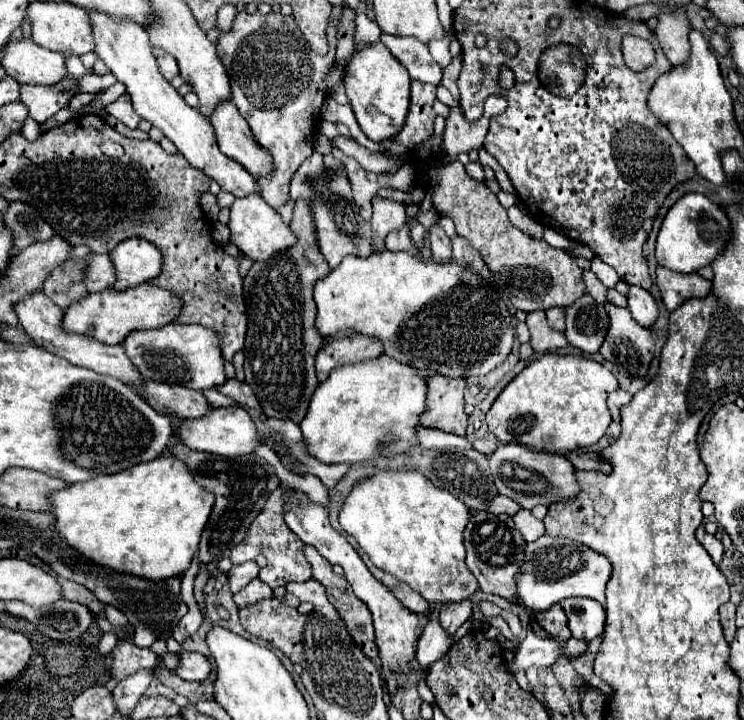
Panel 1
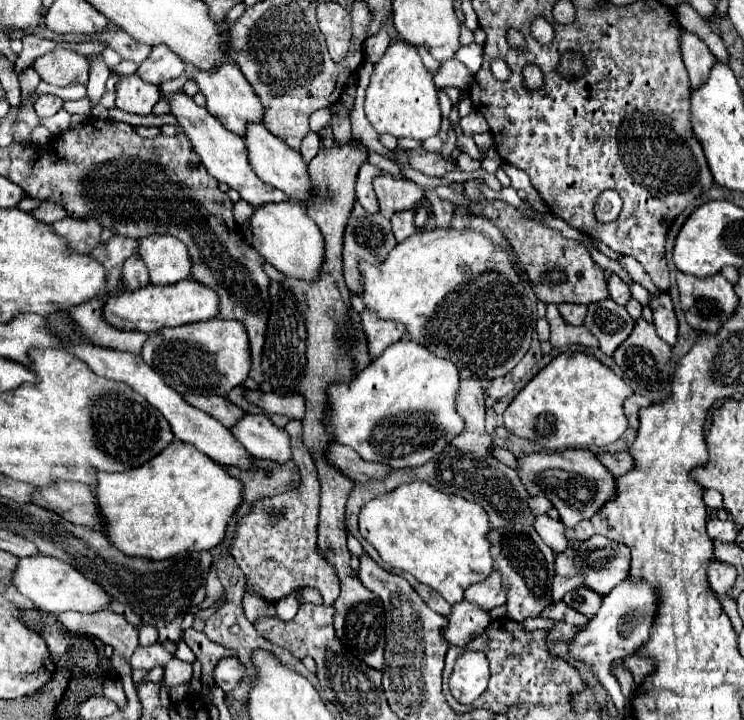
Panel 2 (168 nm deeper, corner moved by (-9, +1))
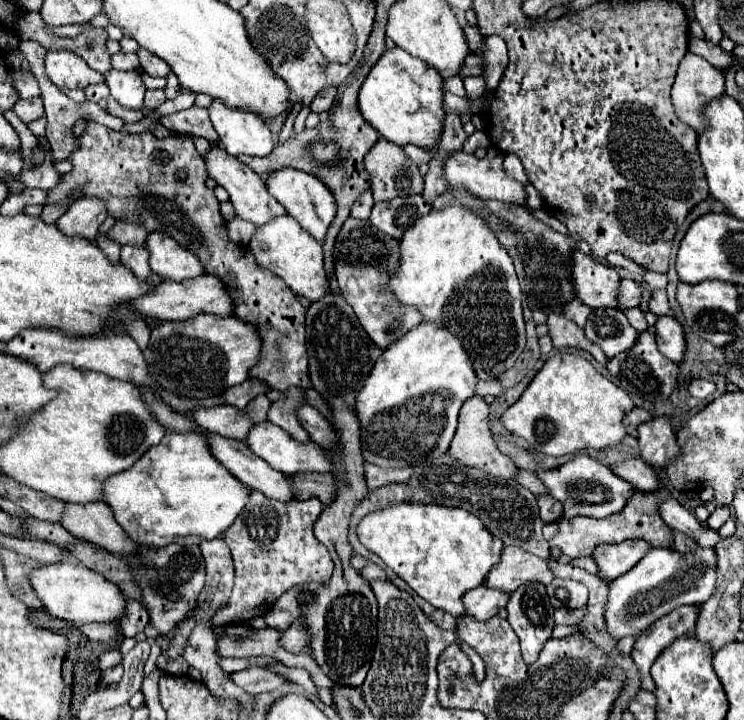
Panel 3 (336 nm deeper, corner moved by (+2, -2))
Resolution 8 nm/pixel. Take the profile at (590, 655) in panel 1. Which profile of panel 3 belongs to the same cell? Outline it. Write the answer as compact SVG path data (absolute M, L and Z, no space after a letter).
M630 539L618 545L600 545L592 557L600 565L600 579L614 581L616 577L630 571L650 549L652 545L648 541Z

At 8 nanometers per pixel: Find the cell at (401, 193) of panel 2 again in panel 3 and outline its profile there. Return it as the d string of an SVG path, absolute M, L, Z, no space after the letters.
M386 139L376 141L364 163L372 177L374 201L406 197L404 191L418 195L424 189L424 175L418 165L412 163L412 159L408 159L398 145Z

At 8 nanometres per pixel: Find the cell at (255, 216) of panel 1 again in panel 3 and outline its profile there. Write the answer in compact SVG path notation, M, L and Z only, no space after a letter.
M290 215L258 227L250 241L250 249L256 261L266 269L272 269L272 273L276 273L296 295L302 295L308 301L320 301L326 293L330 293L328 275L322 263L322 245L314 237L308 237L308 233L300 229L300 223Z

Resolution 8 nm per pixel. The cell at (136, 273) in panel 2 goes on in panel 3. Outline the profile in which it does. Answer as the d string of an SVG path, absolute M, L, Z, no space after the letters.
M124 245L122 247L122 263L128 265L140 279L146 279L152 275L150 265L148 265L148 249L144 245Z

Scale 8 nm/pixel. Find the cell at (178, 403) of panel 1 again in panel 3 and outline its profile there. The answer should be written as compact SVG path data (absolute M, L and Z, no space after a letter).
M232 405L198 409L192 413L192 417L204 431L210 431L222 437L230 437L234 441L246 441L248 431L254 425L244 409L236 409Z

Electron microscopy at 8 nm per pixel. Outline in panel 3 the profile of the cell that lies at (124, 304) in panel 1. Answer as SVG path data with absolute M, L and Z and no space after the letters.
M208 273L194 277L194 279L186 279L186 281L162 281L150 293L132 301L130 307L136 313L156 319L156 321L186 321L200 313L214 313L218 317L234 315L234 303L226 285Z

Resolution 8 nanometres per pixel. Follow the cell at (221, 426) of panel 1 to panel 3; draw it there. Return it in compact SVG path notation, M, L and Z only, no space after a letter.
M270 421L258 423L252 427L246 445L264 461L268 461L268 465L272 465L274 469L280 469L282 473L288 475L296 475L296 473L330 473L332 471L332 459L328 457L328 453L314 441L296 441L294 437L290 437L284 429L272 425Z

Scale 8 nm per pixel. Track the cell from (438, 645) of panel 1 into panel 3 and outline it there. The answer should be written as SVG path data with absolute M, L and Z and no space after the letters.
M482 585L464 595L464 605L468 615L474 615L478 621L486 621L494 617L502 607L506 607L508 599L510 599L508 591Z

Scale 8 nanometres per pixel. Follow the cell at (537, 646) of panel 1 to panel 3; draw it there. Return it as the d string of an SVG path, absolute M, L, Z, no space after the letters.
M698 543L694 553L678 553L676 549L656 547L646 553L628 573L620 575L610 583L610 595L606 605L606 627L612 637L638 635L656 617L670 613L676 605L702 605L714 591L718 555L712 547L702 547Z

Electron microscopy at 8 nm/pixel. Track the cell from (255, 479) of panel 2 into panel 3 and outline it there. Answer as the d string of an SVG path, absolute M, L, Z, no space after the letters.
M300 473L292 479L296 481L296 489L300 489L298 501L316 497L322 501L322 505L328 505L336 497L336 477L332 473Z

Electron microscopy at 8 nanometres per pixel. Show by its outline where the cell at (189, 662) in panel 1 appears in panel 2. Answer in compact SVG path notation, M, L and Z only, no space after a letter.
M231 656L221 658L221 660L215 664L213 678L215 678L215 684L217 684L219 688L223 688L223 692L229 692L229 690L243 678L243 666L237 664L237 660L231 658Z

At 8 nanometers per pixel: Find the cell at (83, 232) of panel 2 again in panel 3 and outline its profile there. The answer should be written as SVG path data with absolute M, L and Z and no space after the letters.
M82 197L72 203L72 207L56 221L56 225L66 235L80 235L94 241L98 227L108 217L106 203L96 197Z

